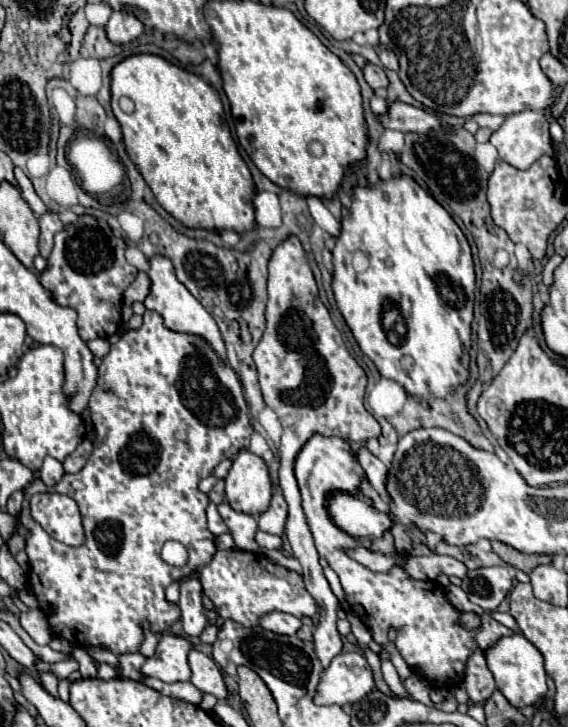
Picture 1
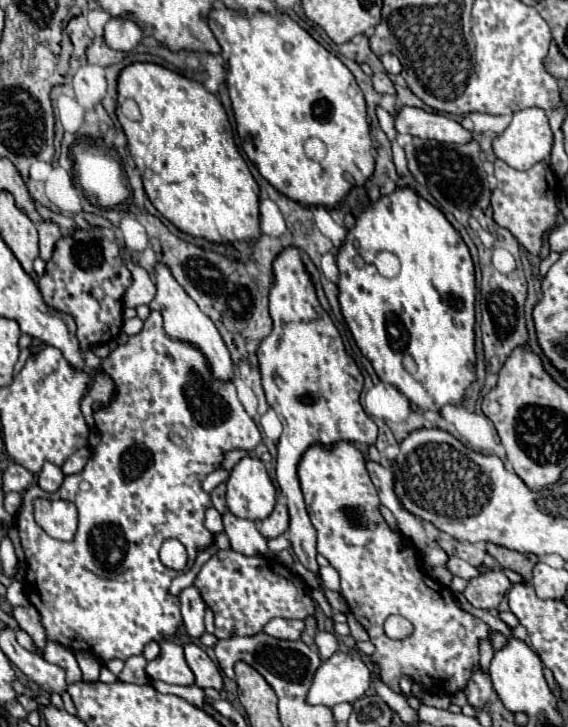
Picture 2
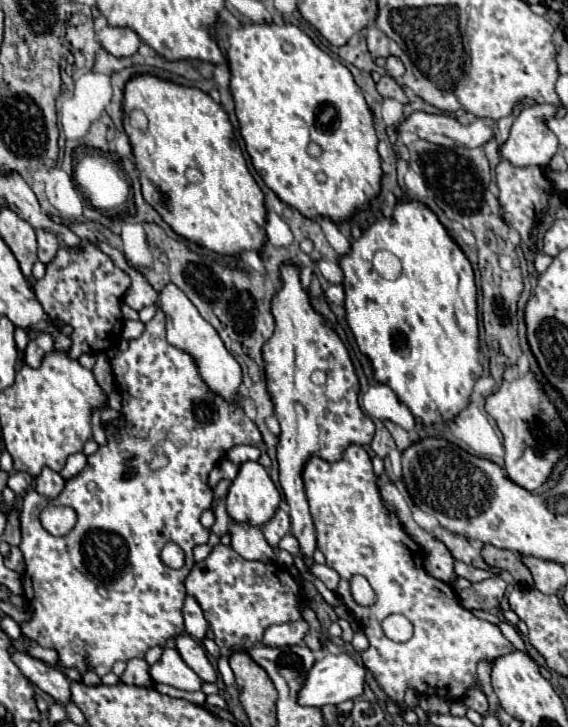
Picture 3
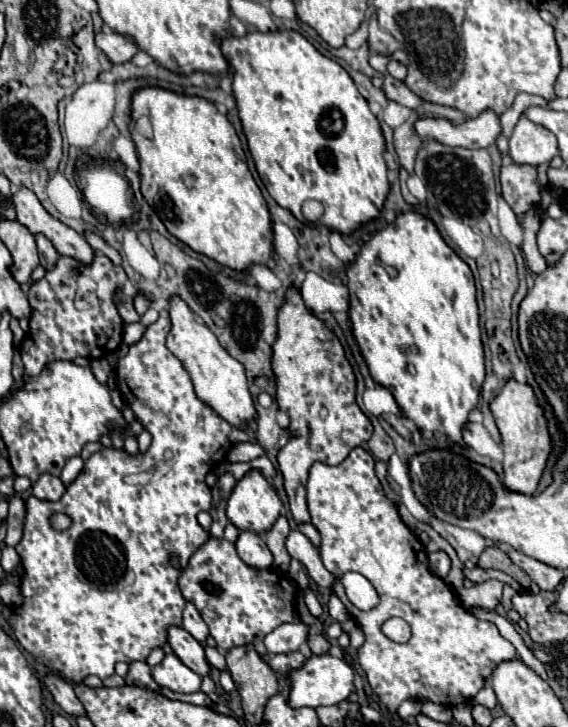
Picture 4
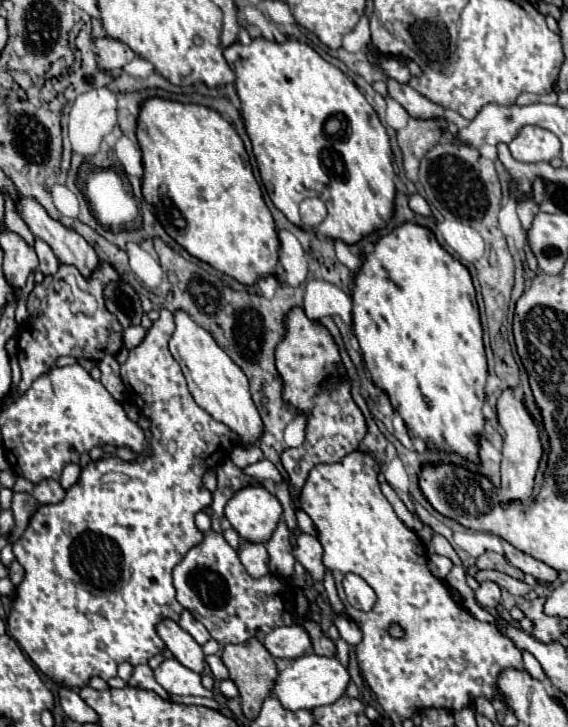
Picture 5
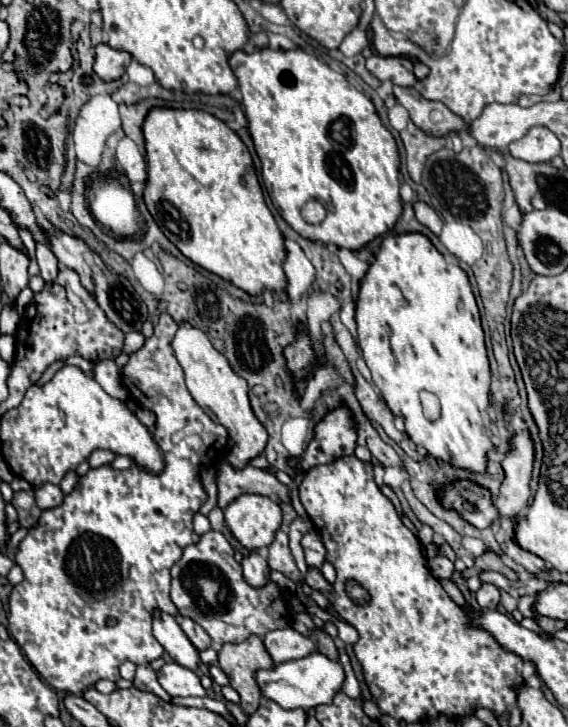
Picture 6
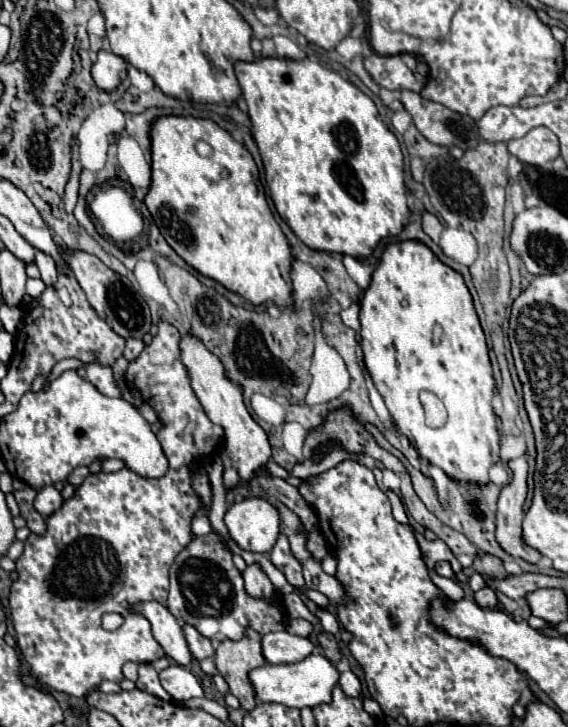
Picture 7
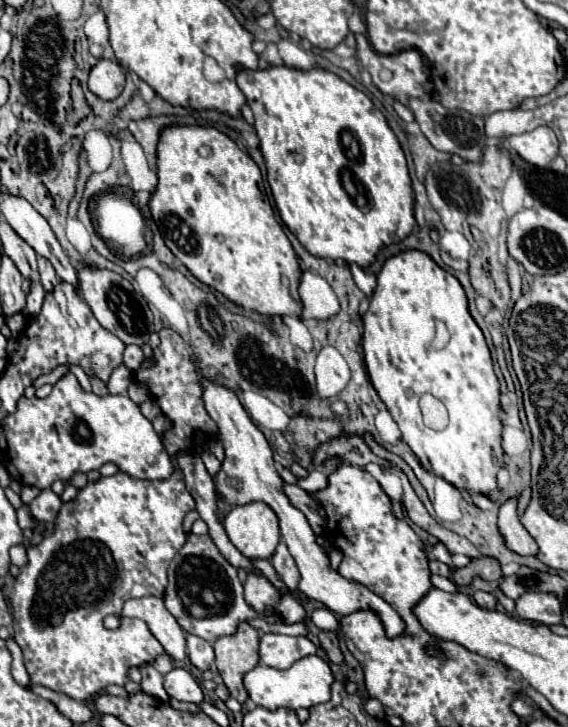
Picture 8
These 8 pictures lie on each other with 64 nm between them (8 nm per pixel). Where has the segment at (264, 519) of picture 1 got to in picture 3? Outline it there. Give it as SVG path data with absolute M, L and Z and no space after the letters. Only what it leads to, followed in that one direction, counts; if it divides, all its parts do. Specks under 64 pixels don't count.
M278 508L276 516L270 522L266 522L260 530L262 530L264 538L268 540L268 544L272 544L272 548L278 550L278 542L282 540L282 536L286 536L290 532L290 516L288 516L288 512L284 508Z

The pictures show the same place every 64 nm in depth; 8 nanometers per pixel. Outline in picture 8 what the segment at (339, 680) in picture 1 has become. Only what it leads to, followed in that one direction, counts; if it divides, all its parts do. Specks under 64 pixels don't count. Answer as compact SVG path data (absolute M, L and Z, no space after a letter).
M306 656L300 658L288 670L274 670L264 664L258 664L244 676L244 688L248 692L248 702L254 706L262 706L266 710L278 708L310 708L330 700L330 684L334 676L330 666L320 656Z

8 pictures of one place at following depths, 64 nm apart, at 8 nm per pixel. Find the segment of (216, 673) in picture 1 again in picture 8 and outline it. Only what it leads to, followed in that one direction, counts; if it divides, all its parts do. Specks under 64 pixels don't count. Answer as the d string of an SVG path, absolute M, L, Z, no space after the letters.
M144 596L144 598L126 600L122 614L144 620L148 624L150 632L156 636L156 640L164 646L166 654L170 654L174 660L186 658L184 632L176 624L176 618L166 610L162 598Z

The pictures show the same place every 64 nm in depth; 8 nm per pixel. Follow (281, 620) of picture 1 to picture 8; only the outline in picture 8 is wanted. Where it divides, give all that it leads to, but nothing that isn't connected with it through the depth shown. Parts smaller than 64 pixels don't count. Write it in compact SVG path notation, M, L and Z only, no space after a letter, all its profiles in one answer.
M262 634L260 636L260 662L286 670L296 660L316 654L316 646L306 636L282 636L282 634Z

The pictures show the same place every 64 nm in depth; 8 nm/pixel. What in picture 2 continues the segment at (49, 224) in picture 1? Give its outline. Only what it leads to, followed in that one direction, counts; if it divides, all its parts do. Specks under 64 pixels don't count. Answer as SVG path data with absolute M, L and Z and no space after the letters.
M44 220L38 224L38 236L40 236L40 258L46 262L46 260L50 260L54 244L56 244L56 240L60 240L62 232L60 232L58 224Z

